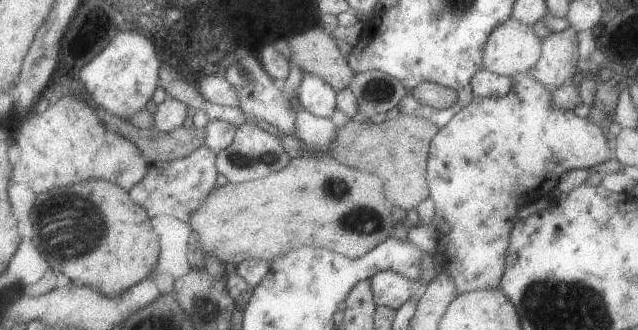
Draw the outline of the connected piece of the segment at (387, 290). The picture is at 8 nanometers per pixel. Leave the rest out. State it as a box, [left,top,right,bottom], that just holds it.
[369,271,416,311]

